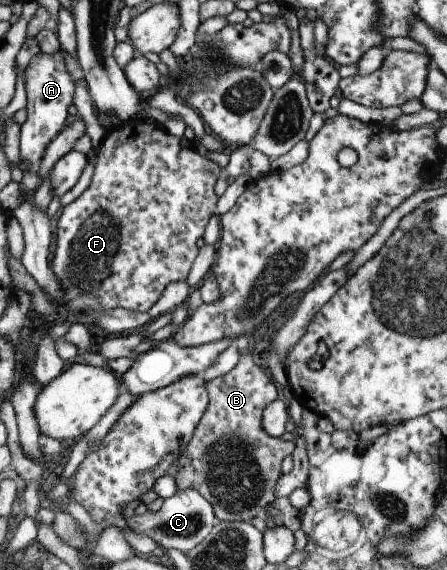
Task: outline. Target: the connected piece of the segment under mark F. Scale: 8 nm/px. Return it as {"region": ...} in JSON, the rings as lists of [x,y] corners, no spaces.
{"region":[[[136,115],[122,122],[118,126],[109,129],[98,154],[95,156],[94,174],[91,178],[90,185],[65,208],[61,208],[62,214],[58,218],[58,228],[56,228],[56,251],[52,258],[51,268],[60,282],[62,294],[58,296],[56,303],[52,301],[57,311],[64,314],[84,314],[84,312],[100,312],[106,310],[110,312],[112,308],[126,308],[136,312],[147,313],[155,302],[161,297],[164,288],[172,282],[186,280],[190,272],[192,263],[198,256],[198,249],[201,245],[204,228],[208,224],[210,217],[217,212],[216,203],[219,195],[214,192],[214,185],[218,180],[218,175],[222,168],[207,157],[201,156],[195,148],[195,142],[171,135],[166,132],[162,126],[154,120],[141,118]]]}

